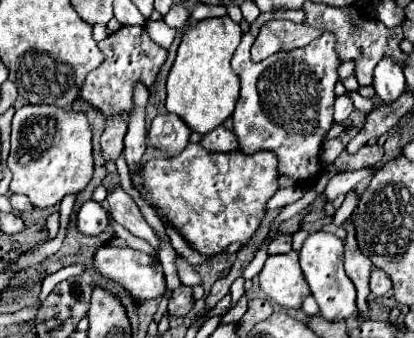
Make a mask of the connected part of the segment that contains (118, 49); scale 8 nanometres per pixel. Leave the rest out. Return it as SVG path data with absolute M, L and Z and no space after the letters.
M123 25L117 33L107 35L101 43L99 49L105 55L105 61L99 65L99 69L91 71L81 87L81 97L89 101L93 107L103 111L105 117L115 115L115 113L129 113L131 111L131 89L139 81L143 81L147 87L155 81L155 75L159 67L163 65L167 57L167 49L157 45L145 31L145 27L133 27L133 25Z

